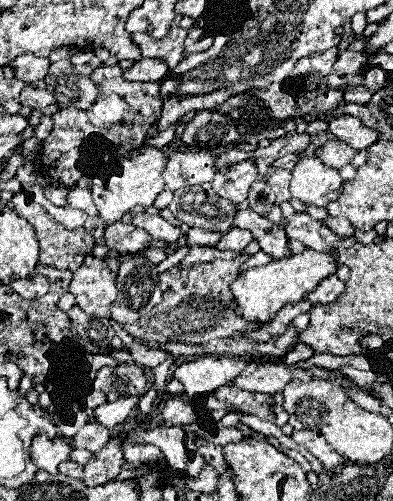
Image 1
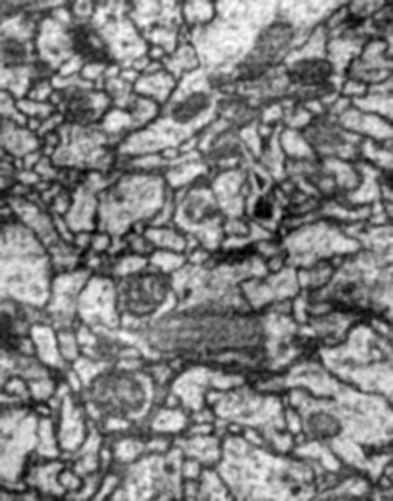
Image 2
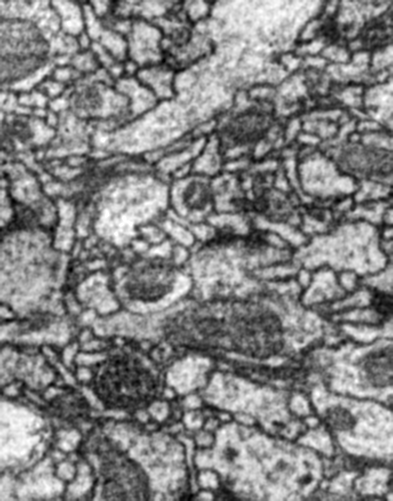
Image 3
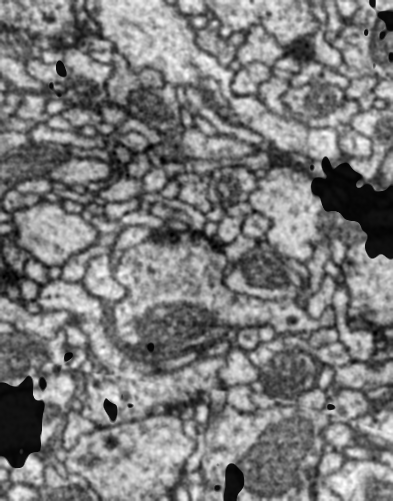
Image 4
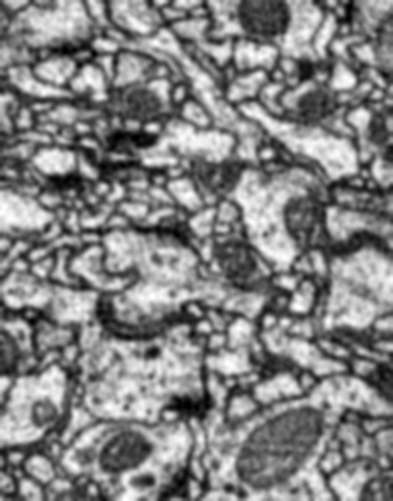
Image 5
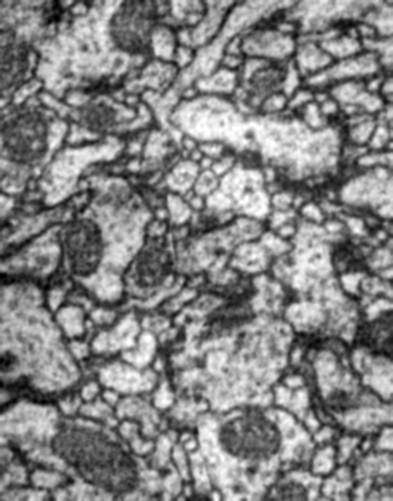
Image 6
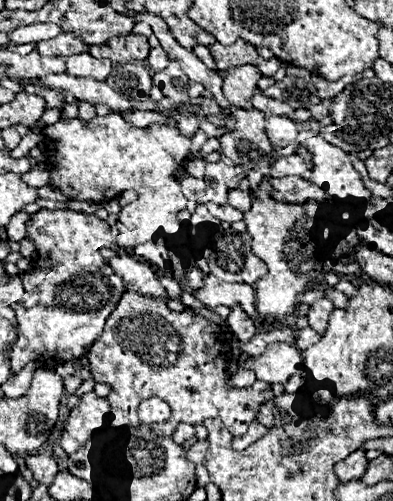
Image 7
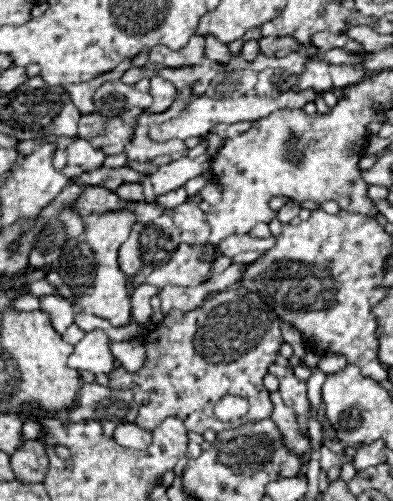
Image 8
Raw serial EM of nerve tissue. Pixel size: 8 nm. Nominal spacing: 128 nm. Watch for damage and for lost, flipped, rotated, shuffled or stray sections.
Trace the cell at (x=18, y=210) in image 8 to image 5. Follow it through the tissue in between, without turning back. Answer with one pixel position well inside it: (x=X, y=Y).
(x=337, y=156)

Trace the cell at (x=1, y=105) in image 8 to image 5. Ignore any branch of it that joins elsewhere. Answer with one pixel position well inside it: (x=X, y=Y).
(x=379, y=131)

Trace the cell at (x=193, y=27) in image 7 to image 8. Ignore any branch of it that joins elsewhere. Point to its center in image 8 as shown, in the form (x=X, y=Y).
(x=245, y=7)

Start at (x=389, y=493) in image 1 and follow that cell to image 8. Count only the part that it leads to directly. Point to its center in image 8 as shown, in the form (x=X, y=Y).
(x=292, y=489)

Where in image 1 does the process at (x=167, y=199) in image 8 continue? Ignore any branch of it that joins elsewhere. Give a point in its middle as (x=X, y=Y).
(x=122, y=238)

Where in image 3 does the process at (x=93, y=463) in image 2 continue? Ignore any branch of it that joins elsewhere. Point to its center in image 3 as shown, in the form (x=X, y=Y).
(x=84, y=484)

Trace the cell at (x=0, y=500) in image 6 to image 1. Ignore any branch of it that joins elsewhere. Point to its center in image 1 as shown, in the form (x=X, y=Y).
(x=46, y=453)

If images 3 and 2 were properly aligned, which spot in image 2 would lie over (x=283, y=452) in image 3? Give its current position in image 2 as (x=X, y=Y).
(x=279, y=459)

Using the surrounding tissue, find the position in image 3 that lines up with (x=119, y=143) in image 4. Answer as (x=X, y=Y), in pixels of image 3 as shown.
(x=294, y=147)

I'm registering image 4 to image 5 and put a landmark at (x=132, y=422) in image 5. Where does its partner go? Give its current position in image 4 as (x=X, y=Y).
(x=134, y=424)

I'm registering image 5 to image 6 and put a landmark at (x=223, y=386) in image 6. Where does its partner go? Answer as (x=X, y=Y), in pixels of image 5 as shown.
(x=153, y=398)

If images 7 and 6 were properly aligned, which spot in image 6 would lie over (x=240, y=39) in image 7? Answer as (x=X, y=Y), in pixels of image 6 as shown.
(x=159, y=29)

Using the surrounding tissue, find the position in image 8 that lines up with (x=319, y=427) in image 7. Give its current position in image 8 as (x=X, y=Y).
(x=63, y=421)

